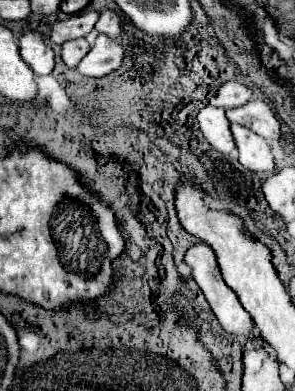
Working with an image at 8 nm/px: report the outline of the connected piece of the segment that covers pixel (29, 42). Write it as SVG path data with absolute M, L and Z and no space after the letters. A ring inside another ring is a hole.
M28 31L18 41L20 57L30 65L36 75L48 75L54 69L54 51L44 43L42 35Z

